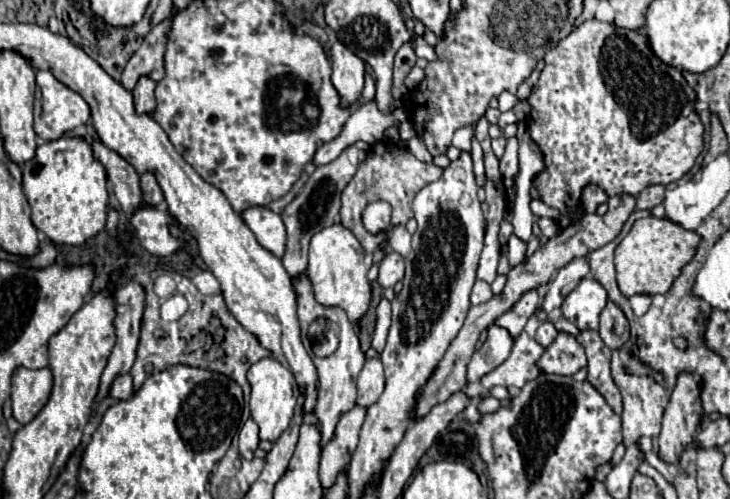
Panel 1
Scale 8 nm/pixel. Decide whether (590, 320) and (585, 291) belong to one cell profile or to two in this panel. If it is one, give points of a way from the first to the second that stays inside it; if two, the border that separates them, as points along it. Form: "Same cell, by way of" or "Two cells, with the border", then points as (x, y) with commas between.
Same cell, by way of (592, 313), (587, 301)

